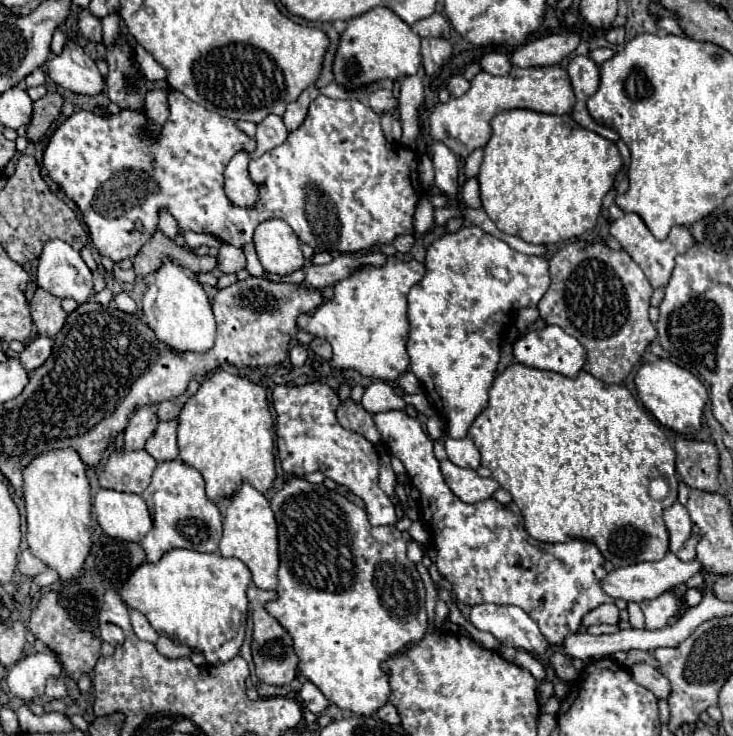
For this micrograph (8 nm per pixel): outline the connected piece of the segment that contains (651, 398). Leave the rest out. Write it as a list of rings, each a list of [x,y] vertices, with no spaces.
[[[657,358],[655,362],[641,364],[635,376],[635,386],[643,406],[663,426],[681,434],[693,434],[701,428],[701,416],[703,416],[703,406],[707,402],[707,390],[689,370],[673,364],[671,360]]]

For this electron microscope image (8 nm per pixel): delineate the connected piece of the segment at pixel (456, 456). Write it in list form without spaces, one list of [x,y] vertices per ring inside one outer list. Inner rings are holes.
[[[447,438],[447,440],[445,440],[445,450],[447,450],[447,458],[449,458],[453,464],[461,466],[461,468],[477,470],[479,462],[481,462],[479,450],[477,450],[475,444],[471,442],[471,438],[461,438],[461,440]]]

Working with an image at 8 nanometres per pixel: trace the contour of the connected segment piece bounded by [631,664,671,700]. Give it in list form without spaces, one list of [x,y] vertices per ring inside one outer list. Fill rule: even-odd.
[[[635,664],[631,668],[631,676],[635,678],[635,682],[639,682],[647,690],[651,690],[657,698],[661,698],[661,700],[669,698],[671,684],[669,684],[669,680],[657,668],[653,668],[649,664]]]

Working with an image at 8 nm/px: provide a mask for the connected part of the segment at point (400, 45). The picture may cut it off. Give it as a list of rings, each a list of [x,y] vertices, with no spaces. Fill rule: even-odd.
[[[373,8],[347,22],[347,30],[341,34],[341,42],[337,48],[333,74],[335,74],[335,80],[343,88],[359,88],[369,82],[377,82],[377,80],[385,80],[385,78],[397,80],[397,78],[413,76],[413,74],[417,74],[419,66],[421,66],[421,38],[389,8]]]

